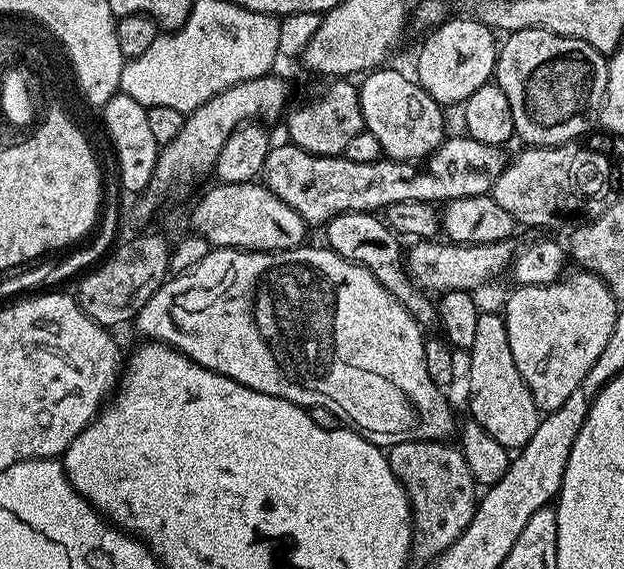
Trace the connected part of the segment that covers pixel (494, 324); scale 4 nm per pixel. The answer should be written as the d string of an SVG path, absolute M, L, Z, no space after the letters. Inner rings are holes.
M481 312L469 357L472 357L468 361L468 385L472 388L471 420L490 431L490 435L494 435L494 439L510 451L518 451L528 442L530 435L538 431L542 414L534 403L534 395L530 395L530 387L526 387L514 363L514 355L510 355L506 323L499 312Z

